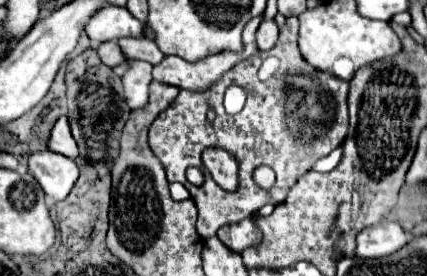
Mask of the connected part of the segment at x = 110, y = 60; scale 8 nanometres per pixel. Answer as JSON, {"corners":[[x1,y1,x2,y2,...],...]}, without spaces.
{"corners":[[104,42,96,50,98,50,98,56,100,56,102,64,106,64,110,68,126,62,126,58,124,58,124,54,122,54,122,50,120,50,120,46,116,42]]}

